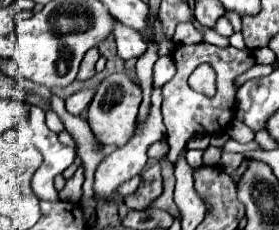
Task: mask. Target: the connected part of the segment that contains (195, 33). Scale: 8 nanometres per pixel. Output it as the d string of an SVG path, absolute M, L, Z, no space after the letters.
M191 22L177 24L177 30L173 34L173 42L175 44L197 44L197 42L203 42L203 34Z

